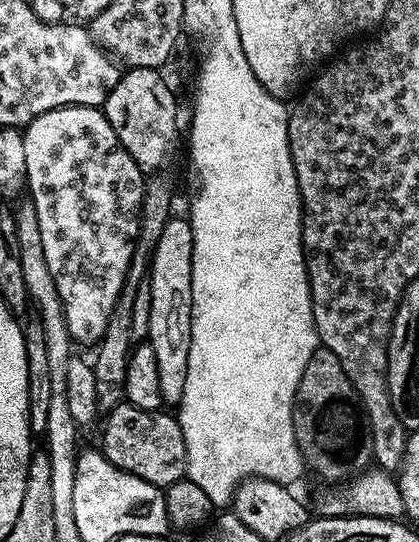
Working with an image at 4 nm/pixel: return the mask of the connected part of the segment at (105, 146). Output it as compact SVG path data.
M56 108L26 124L23 133L27 192L39 214L43 254L59 290L65 325L76 343L96 345L108 328L135 254L146 173L127 154L101 108Z

